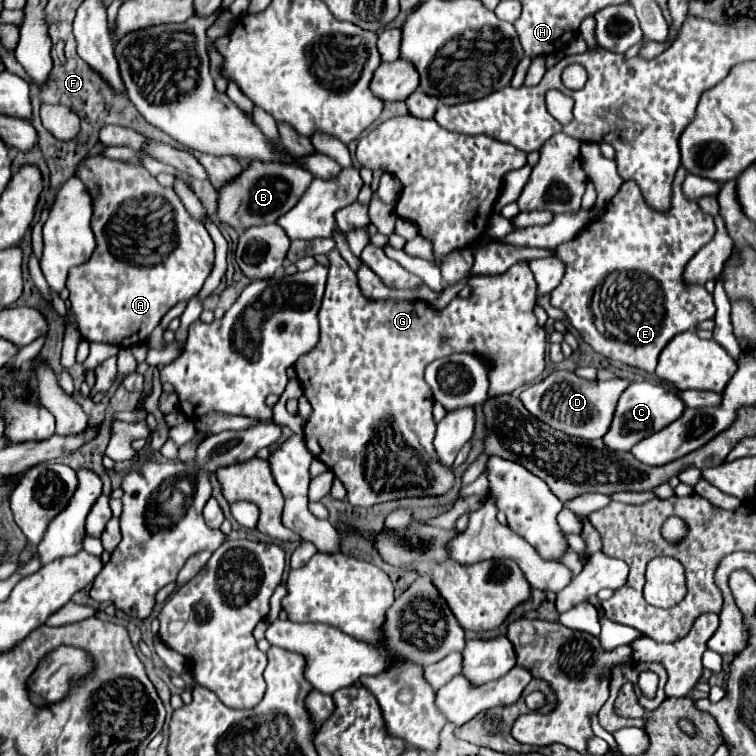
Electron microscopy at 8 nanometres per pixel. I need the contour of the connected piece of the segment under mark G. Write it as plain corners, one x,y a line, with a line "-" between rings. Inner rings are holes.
333,249
329,253
329,263
331,263
331,269
329,269
329,279
327,279
327,289
325,289
325,299
323,299
323,305
321,305
321,311
319,311
319,327
321,327
321,335
319,335
319,341
317,345
307,351
305,355
301,355
295,363
295,373
297,373
297,379
303,387
303,395
309,399
313,411
311,411
311,417
307,419
305,423
305,443
307,443
307,449
313,453
315,459
323,461
345,485
347,489
347,499
351,505
359,505
359,507
371,507
371,505
377,505
377,503
383,503
383,501
391,501
391,499
399,499
399,497
411,497
411,495
443,495
451,489
453,485
453,473
449,467
443,467
435,455
435,449
433,449
433,437
435,437
435,421
433,421
433,415
431,415
431,409
433,409
433,393
431,393
431,387
425,383
423,379
423,371
425,367
439,359
439,357
445,357
445,355
451,355
451,353
473,353
473,355
479,355
487,361
489,365
489,390
488,396
495,397
495,395
501,395
501,393
513,393
515,389
531,383
537,375
543,373
545,369
545,349
547,349
547,341
545,341
545,329
537,325
537,319
533,317
533,305
535,305
535,297
537,297
537,283
533,279
533,273
529,269
527,263
515,263
505,275
491,275
491,277
473,277
469,281
469,285
473,287
473,293
469,299
461,299
461,297
453,297
451,303
443,309
435,309
431,303
423,301
423,299
365,299
365,295
361,293
359,285
357,285
357,277
355,277
355,271
349,267
349,263
341,257
341,253
337,249

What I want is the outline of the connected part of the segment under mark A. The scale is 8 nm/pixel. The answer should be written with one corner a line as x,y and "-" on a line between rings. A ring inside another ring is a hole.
85,157
79,165
75,175
85,183
87,191
93,195
93,219
91,227
95,233
97,247
87,263
81,267
73,267
67,277
67,289
69,289
69,301
71,311
75,313
75,319
79,323
81,335
87,341
99,341
99,343
111,343
117,347
131,347
135,343
145,343
151,335
151,331
159,325
161,317
175,307
179,301
189,301
193,295
197,295
207,279
207,275
213,269
215,261
215,245
207,229
189,215
173,187
161,187
155,177
137,165
123,163
117,159
107,157
-
129,231
135,233
161,233
167,237
167,243
161,243
161,255
153,255
151,251
151,265
131,265
125,259
121,259
119,251
113,251
113,239
121,239
121,243
129,243
129,239
135,239
127,235

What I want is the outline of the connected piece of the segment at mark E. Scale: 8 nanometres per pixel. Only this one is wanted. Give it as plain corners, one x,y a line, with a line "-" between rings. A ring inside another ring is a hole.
679,167
675,175
675,199
669,211
653,211
645,203
645,199
641,199
641,189
637,187
637,183
625,181
619,193
607,205
603,219
589,223
581,235
577,235
575,239
555,249
557,257
565,261
567,271
565,271
563,281
551,291
551,305
561,309
567,315
569,325
597,353
601,353
607,359
643,369
647,373
655,371
661,349
675,335
697,327
701,321
715,319
713,294
710,294
703,286
685,286
681,279
687,259
691,259
701,247
705,247
705,243
713,237
713,231
715,231
713,217
703,213
697,203
689,203
683,197
681,183
685,175
687,171

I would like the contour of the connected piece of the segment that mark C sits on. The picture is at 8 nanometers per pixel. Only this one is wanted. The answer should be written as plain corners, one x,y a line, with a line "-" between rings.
651,383
629,385
617,403
613,423
611,423
609,431
605,433
603,441
609,449
631,451
631,447
637,445
641,439
645,439
645,437
653,435
655,431
661,431
663,427
673,423
683,413
683,409
685,409
685,403
677,395
665,391
659,385
651,385

